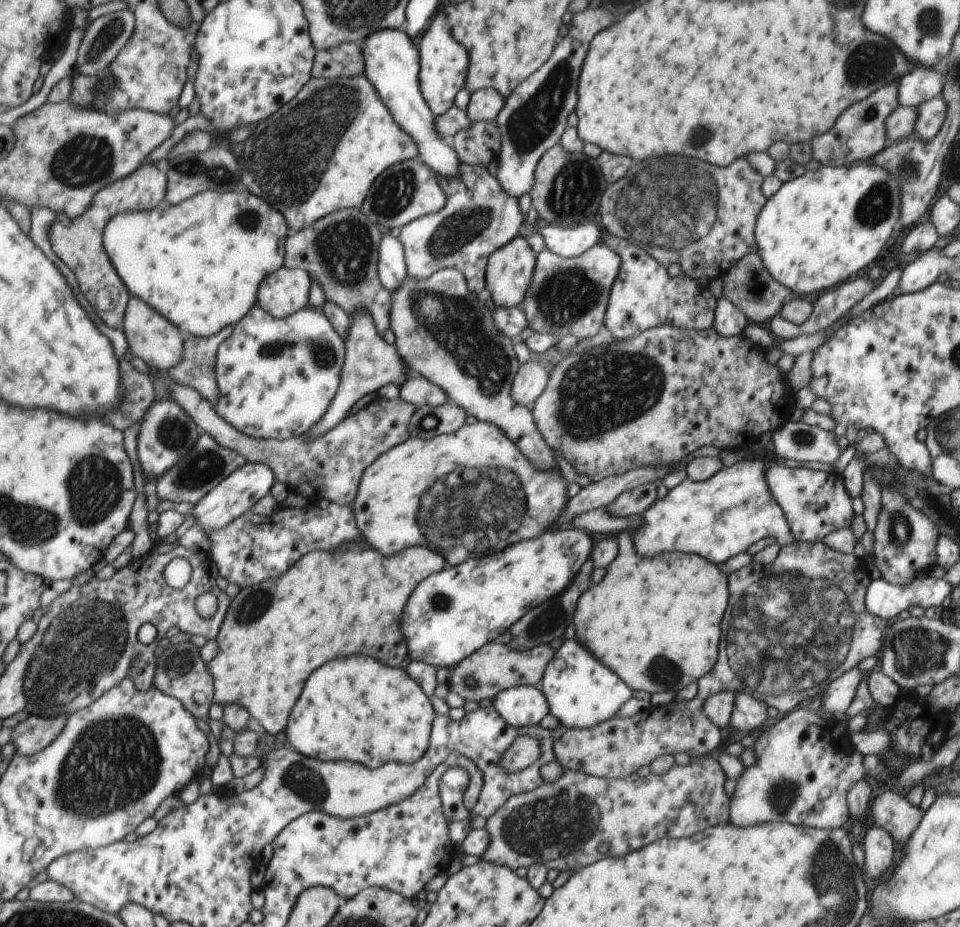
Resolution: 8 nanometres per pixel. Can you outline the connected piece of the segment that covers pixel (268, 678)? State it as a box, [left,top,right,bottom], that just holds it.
[208,537,447,735]

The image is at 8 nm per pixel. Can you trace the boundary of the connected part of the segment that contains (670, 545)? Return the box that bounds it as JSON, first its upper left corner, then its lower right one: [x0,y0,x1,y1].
[632,455,795,564]

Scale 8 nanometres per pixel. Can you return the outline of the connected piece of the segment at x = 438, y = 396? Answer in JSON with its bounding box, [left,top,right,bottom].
[400,373,450,409]

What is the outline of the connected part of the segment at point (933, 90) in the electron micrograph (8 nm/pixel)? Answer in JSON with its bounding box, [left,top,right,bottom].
[897,66,944,107]

